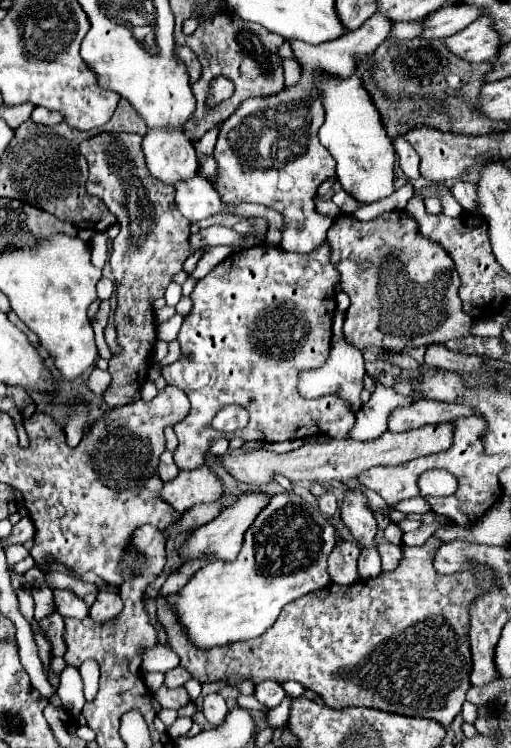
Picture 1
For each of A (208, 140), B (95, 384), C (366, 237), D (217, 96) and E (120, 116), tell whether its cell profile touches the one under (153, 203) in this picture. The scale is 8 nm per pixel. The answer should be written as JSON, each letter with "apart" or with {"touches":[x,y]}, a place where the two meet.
{"A":"apart","B":{"touches":[110,383]},"C":"apart","D":"apart","E":{"touches":[124,131]}}

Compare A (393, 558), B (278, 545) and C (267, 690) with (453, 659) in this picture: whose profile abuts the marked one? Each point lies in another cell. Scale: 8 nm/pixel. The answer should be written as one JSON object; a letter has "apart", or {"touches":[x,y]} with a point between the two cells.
{"A":{"touches":[399,561]},"B":{"touches":[235,642]},"C":{"touches":[267,680]}}

